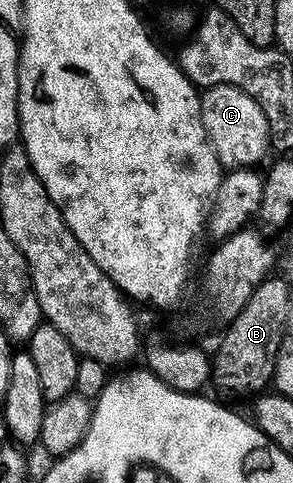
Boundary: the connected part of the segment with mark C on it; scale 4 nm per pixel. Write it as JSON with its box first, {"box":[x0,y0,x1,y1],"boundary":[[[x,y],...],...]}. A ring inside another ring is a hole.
{"box":[200,84,271,170],"boundary":[[[220,84],[205,87],[201,91],[200,97],[202,99],[200,116],[204,124],[204,132],[223,167],[230,170],[254,168],[259,165],[257,162],[266,153],[271,153],[268,120],[260,108],[260,104],[256,104],[256,100],[252,100],[252,96],[248,96],[248,92],[228,84]]]}

